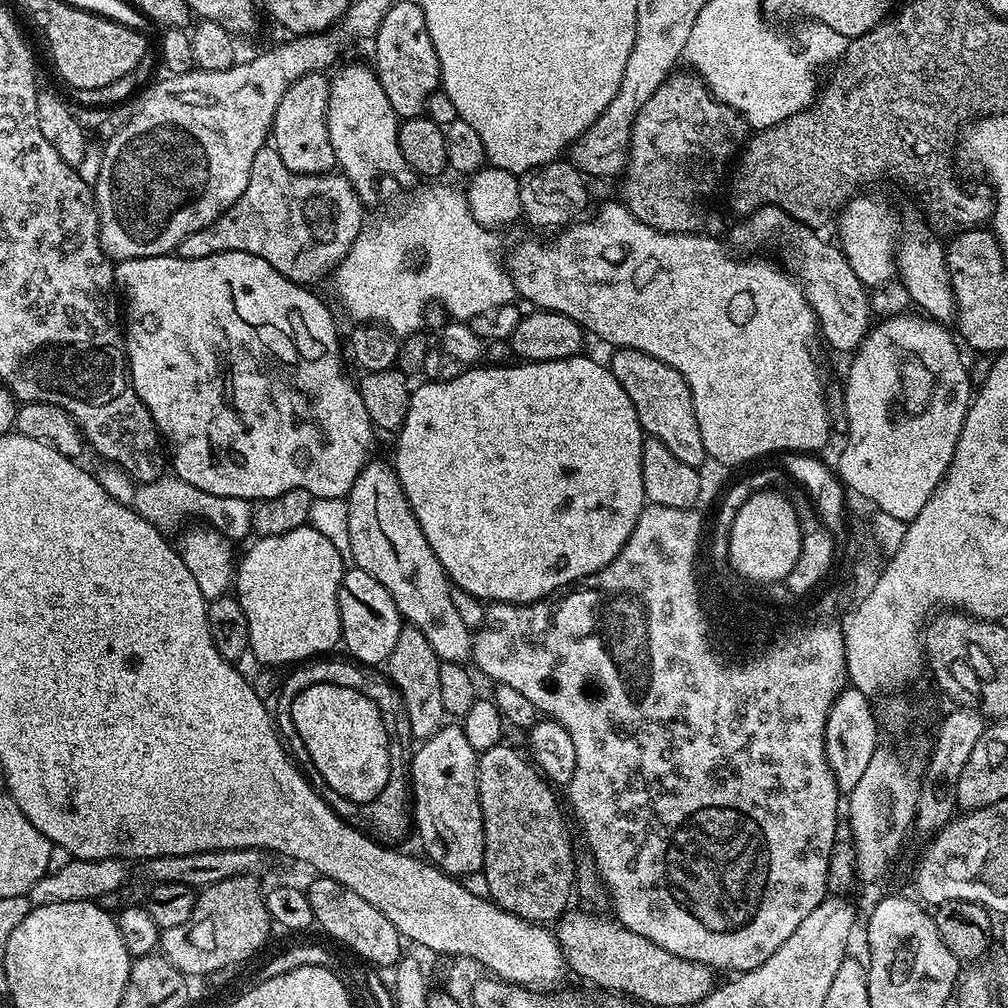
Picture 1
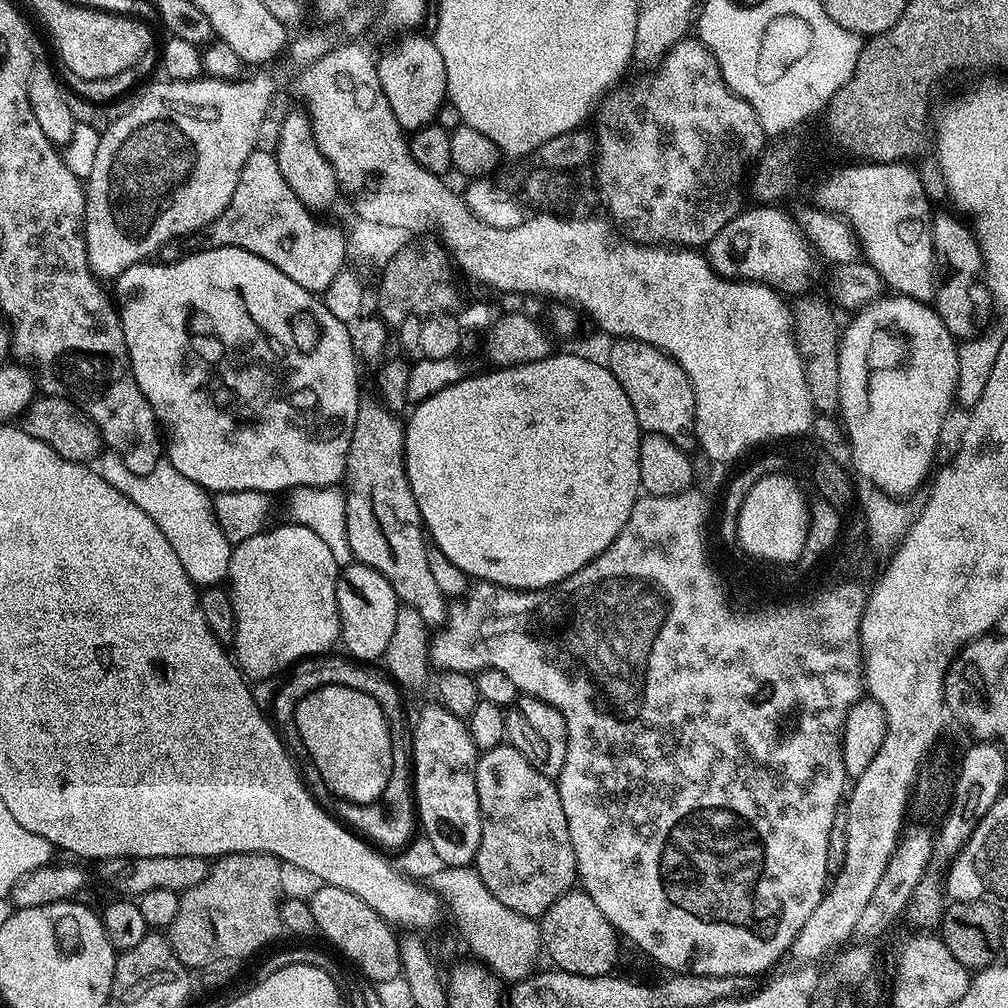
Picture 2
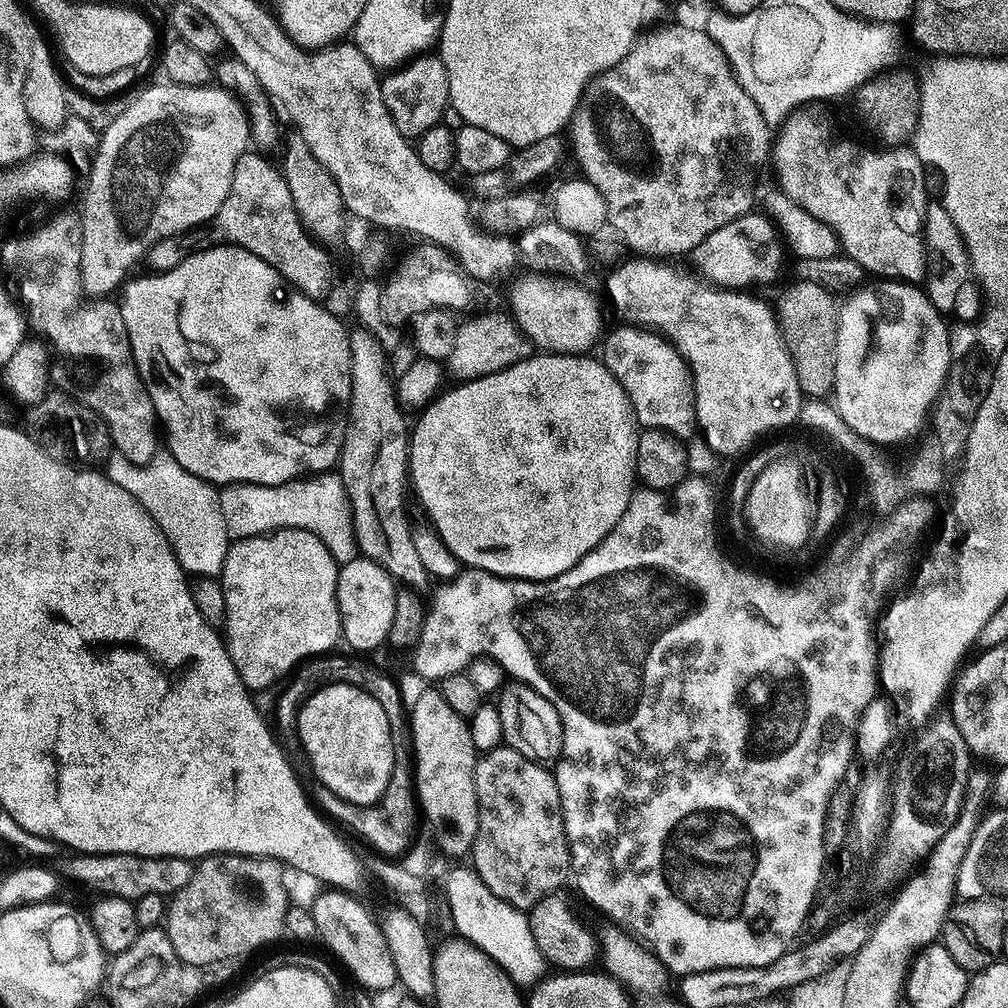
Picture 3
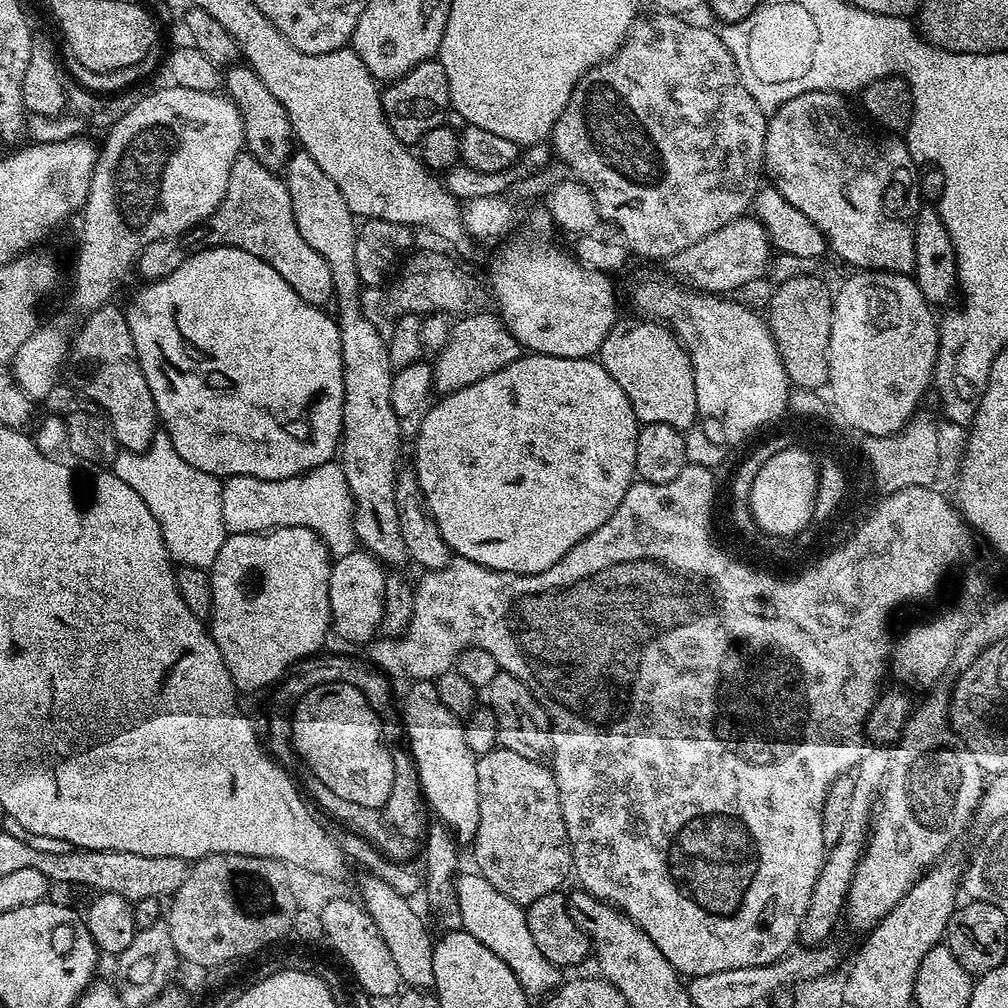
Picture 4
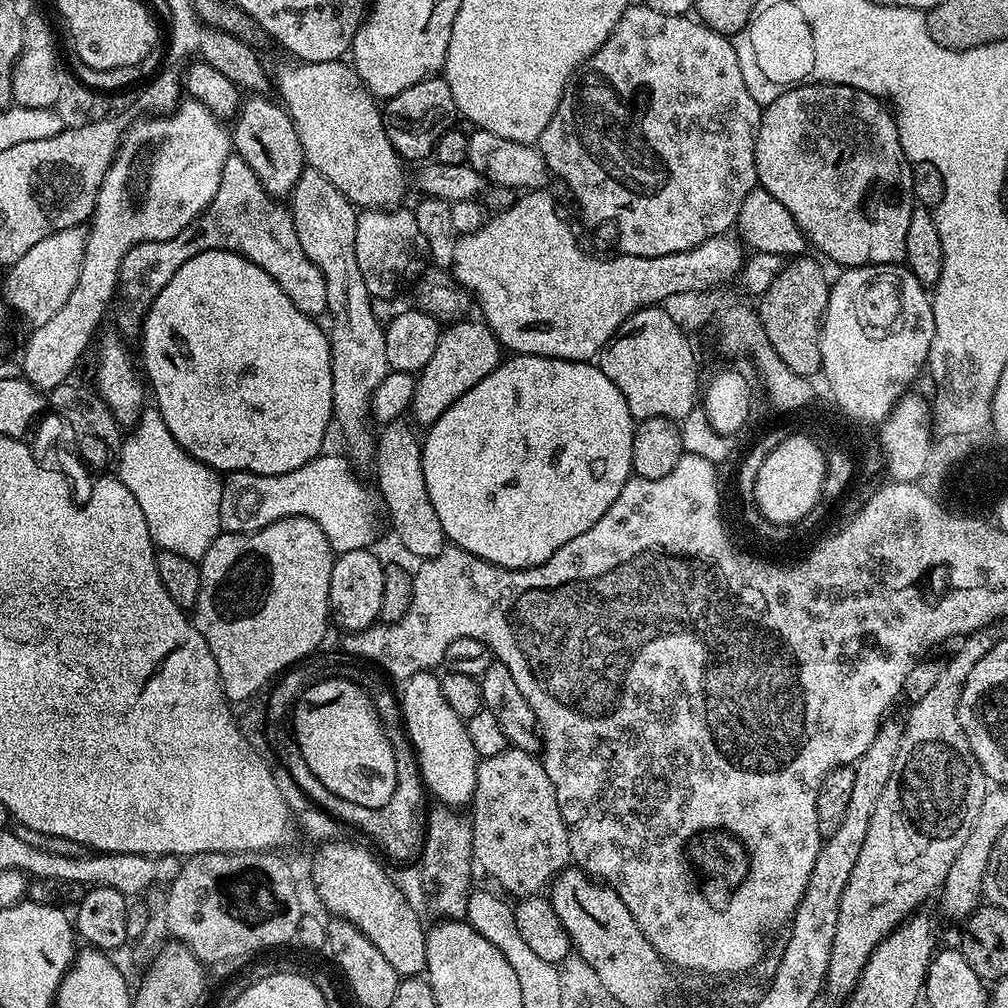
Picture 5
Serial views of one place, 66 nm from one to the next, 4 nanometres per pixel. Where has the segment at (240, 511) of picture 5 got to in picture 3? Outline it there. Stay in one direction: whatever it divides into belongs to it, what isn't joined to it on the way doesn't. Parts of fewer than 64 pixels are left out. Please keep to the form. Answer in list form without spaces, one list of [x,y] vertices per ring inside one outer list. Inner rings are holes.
[[[318,474],[277,485],[256,484],[256,492],[252,492],[252,504],[244,504],[244,516],[248,516],[248,508],[252,508],[252,516],[260,516],[261,535],[283,528],[300,528],[318,537],[330,550],[337,565],[357,559],[352,507],[344,484],[337,475]]]

